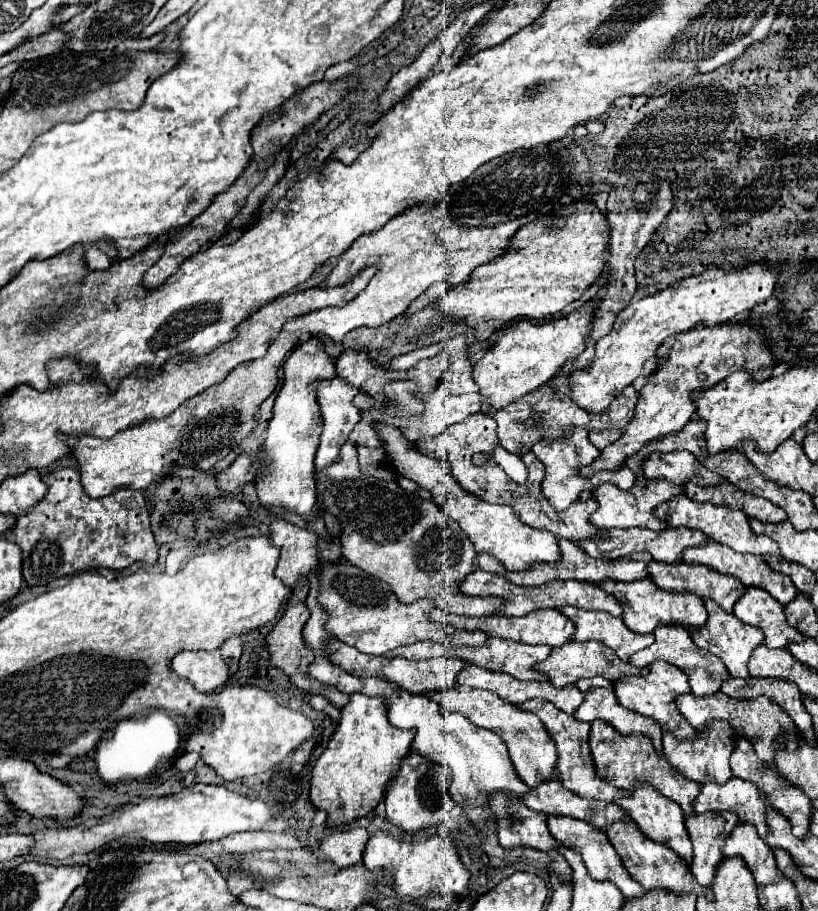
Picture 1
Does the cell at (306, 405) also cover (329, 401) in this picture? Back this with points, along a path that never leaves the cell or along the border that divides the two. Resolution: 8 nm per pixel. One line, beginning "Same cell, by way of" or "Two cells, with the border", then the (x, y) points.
Two cells, with the border (315, 472), (315, 456), (323, 431), (323, 419), (317, 395), (313, 388), (311, 388), (311, 384), (319, 380), (334, 379), (337, 376)

